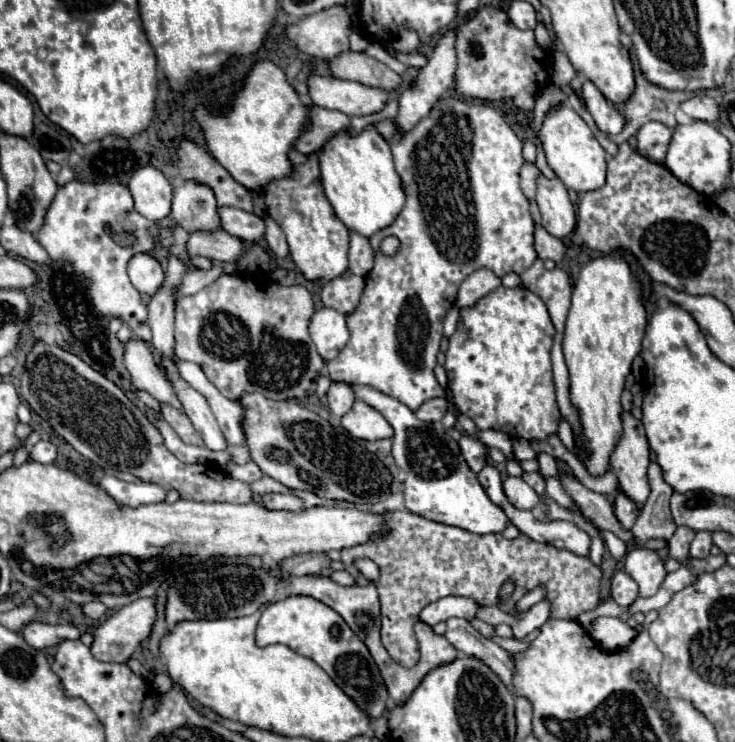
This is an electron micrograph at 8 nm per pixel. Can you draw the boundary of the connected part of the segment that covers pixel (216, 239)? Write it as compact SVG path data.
M224 230L218 232L192 232L186 244L190 256L206 256L218 262L234 262L242 252L242 240Z

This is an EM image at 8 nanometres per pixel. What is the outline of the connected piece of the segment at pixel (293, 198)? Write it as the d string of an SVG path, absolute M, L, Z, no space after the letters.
M310 154L296 176L272 180L262 188L266 200L266 212L286 234L290 256L306 280L332 280L348 268L348 228L334 214L330 202L320 188L318 154Z

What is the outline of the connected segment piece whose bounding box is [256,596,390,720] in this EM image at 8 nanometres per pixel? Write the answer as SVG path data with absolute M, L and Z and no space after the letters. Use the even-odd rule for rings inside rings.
M290 596L282 602L270 604L260 616L256 644L260 648L270 644L284 644L294 652L314 660L370 720L380 718L388 708L390 696L386 684L380 678L380 670L366 644L348 628L338 612L310 596Z

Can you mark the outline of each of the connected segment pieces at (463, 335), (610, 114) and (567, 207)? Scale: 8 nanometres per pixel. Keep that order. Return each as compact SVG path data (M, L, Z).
M500 286L498 290L478 300L478 304L462 308L456 332L450 336L450 346L446 350L444 362L444 370L448 374L448 390L452 392L456 408L462 414L470 416L480 430L496 428L512 438L526 438L526 440L546 440L550 434L556 434L560 410L556 404L552 384L552 364L550 364L552 338L554 338L554 324L548 316L546 304L542 302L540 296L536 296L526 288Z
M590 80L582 82L580 98L582 98L586 110L590 112L590 116L594 118L596 128L600 132L618 134L622 130L624 118L618 114L618 110L612 104L608 104L608 100L602 96L602 92Z
M544 174L538 176L536 184L536 202L542 212L542 226L556 238L568 236L574 230L576 216L566 186L558 178L546 178Z

